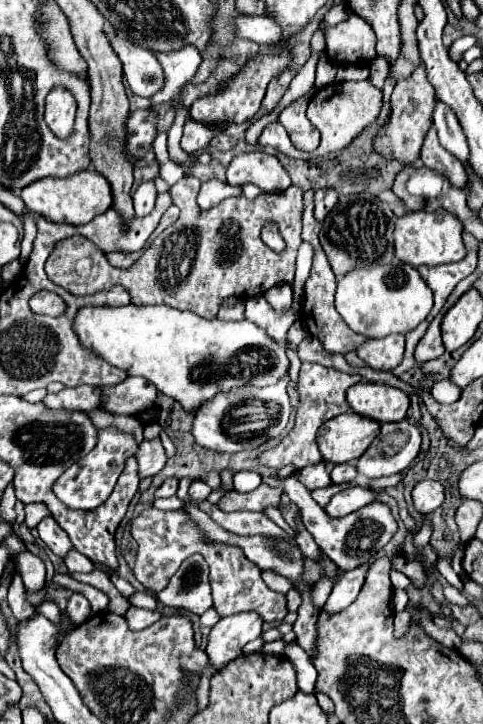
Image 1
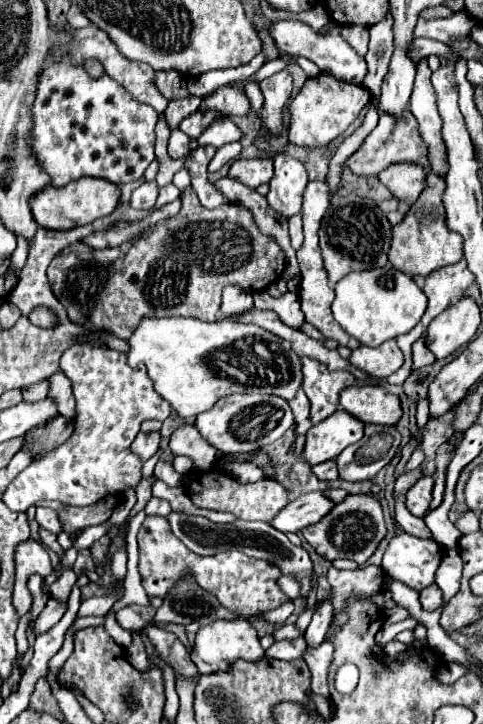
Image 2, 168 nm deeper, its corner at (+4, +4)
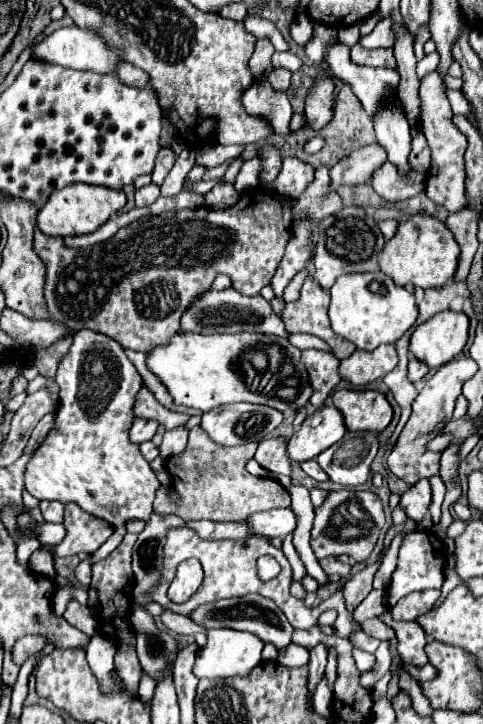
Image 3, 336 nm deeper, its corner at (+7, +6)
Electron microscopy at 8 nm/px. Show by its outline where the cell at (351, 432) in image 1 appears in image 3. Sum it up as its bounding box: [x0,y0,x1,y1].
[286,405,344,461]

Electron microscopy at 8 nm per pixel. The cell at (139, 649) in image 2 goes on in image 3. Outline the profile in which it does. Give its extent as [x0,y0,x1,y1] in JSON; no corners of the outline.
[138,673,154,705]

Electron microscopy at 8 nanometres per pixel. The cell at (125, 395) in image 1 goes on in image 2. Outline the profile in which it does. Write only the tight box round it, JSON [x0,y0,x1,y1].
[3,345,171,511]

